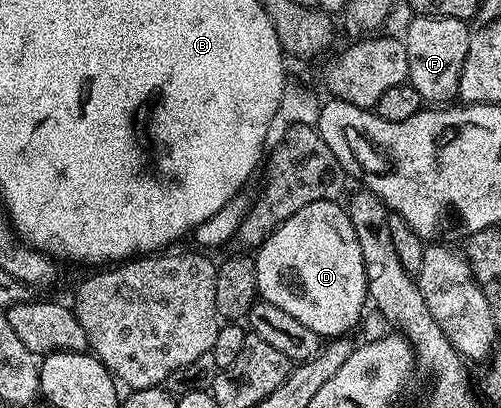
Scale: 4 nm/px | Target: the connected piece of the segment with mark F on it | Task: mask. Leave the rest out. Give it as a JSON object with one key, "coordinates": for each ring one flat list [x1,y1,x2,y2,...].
{"coordinates":[[437,16,412,17,407,26,403,43,409,56,407,82,427,104,451,104,458,99,461,68,465,64,465,52,469,52,469,26,456,18]]}

